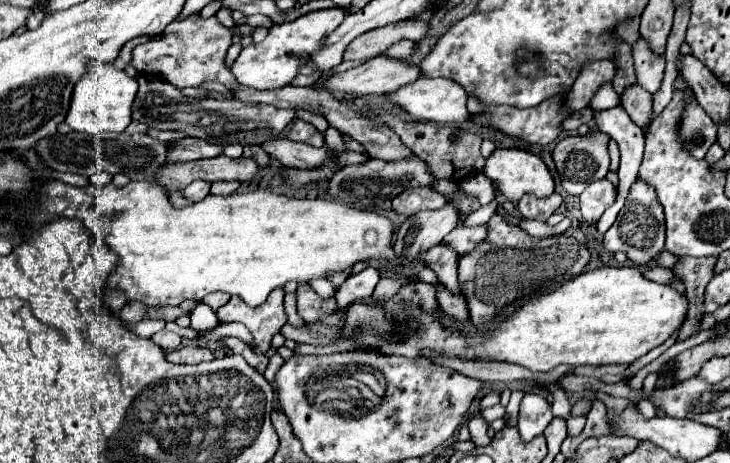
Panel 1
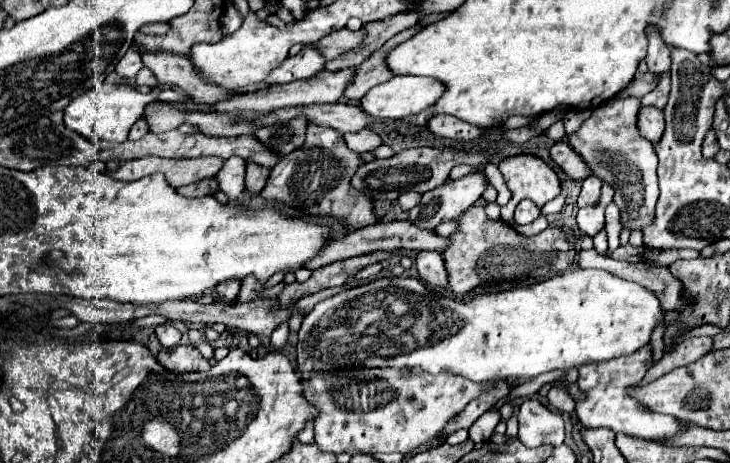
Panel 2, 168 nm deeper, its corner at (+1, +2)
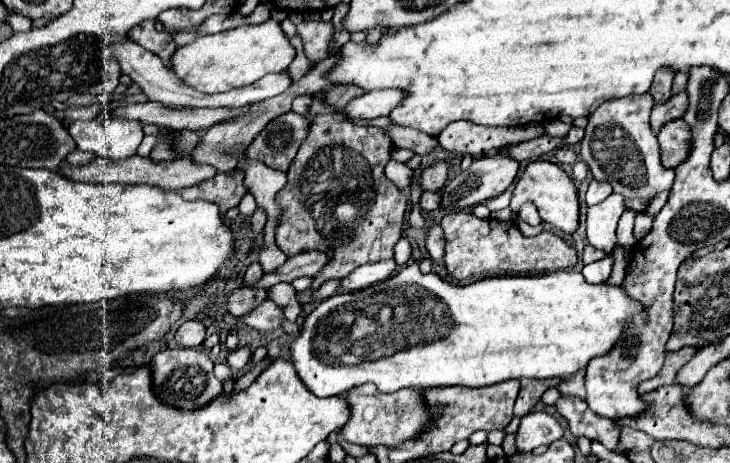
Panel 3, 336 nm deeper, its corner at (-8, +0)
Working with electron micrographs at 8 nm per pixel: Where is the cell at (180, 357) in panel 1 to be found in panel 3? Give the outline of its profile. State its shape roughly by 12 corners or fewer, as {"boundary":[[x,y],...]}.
{"boundary":[[205,351],[153,357],[153,393],[197,411],[223,395]]}

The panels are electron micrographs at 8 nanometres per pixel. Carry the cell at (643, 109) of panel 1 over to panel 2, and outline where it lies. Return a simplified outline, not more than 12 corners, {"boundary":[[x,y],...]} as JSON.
{"boundary":[[640,107],[638,131],[656,143],[664,131],[664,115],[656,107]]}

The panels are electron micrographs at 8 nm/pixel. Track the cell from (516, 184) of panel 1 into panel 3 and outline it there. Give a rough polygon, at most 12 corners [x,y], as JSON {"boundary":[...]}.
{"boundary":[[555,163],[525,167],[511,197],[517,213],[533,201],[545,223],[571,235],[579,199]]}

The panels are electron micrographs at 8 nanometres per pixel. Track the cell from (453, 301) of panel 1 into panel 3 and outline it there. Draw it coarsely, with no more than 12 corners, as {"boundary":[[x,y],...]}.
{"boundary":[[439,225],[425,231],[425,249],[435,263],[443,265],[445,237]]}

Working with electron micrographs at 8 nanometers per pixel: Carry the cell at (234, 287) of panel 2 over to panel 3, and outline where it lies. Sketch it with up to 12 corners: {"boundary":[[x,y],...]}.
{"boundary":[[260,263],[249,265],[243,281],[251,283],[259,281],[263,275]]}

